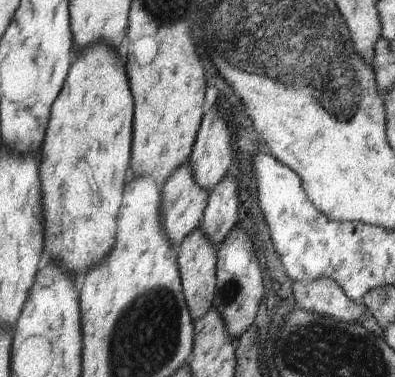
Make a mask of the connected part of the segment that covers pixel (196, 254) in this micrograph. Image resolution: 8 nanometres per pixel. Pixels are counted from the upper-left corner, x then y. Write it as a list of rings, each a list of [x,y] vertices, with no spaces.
[[[197,227],[175,247],[179,252],[179,269],[183,269],[182,293],[187,293],[191,317],[201,319],[212,307],[216,284],[214,276],[216,250]]]

